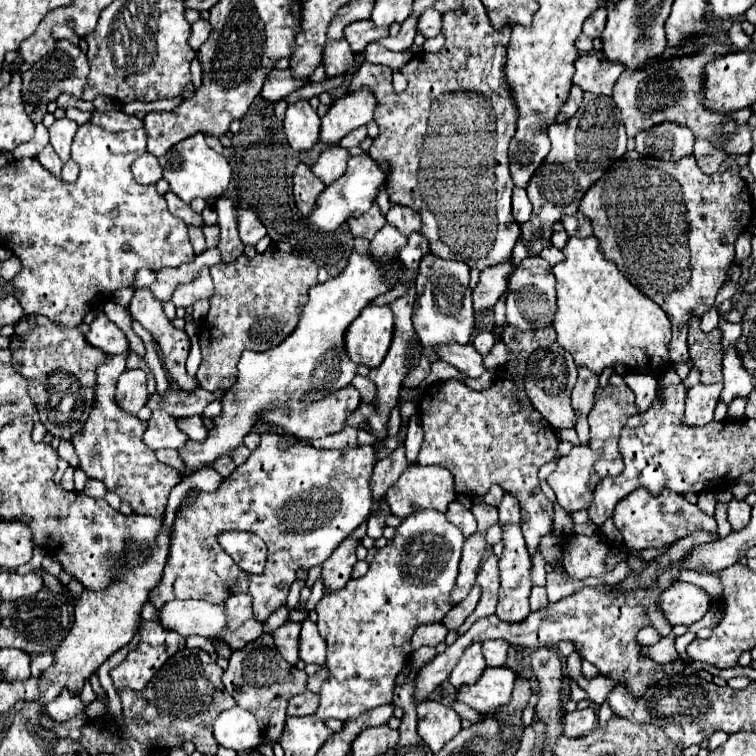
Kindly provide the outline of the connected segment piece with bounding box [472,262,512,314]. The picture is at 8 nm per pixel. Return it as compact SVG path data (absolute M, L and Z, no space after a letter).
M512 262L486 268L480 272L478 286L474 288L472 300L474 300L474 314L480 314L482 310L492 310L502 292L506 290L506 276L512 270Z

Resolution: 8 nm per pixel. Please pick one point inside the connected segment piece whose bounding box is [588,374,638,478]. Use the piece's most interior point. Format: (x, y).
(614, 405)

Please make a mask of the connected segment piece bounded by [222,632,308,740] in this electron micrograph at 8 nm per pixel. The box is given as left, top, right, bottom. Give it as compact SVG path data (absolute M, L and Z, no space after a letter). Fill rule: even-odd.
M266 632L258 640L232 652L232 656L228 660L228 668L222 676L222 684L226 686L226 690L236 700L238 706L256 714L262 732L276 740L284 730L286 704L294 694L306 692L308 674L304 670L298 670L292 664L286 664L286 660L282 660L282 656L280 656L278 648L274 648L272 632Z

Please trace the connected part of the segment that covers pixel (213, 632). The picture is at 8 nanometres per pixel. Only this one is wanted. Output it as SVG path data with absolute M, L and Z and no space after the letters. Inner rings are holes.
M174 600L160 608L160 622L166 630L182 636L198 634L216 638L226 632L228 616L224 604L210 604L202 600Z

